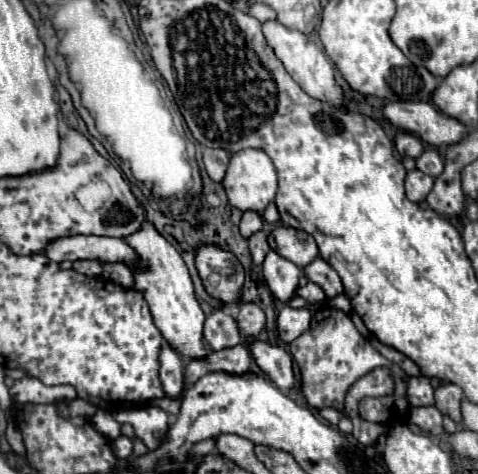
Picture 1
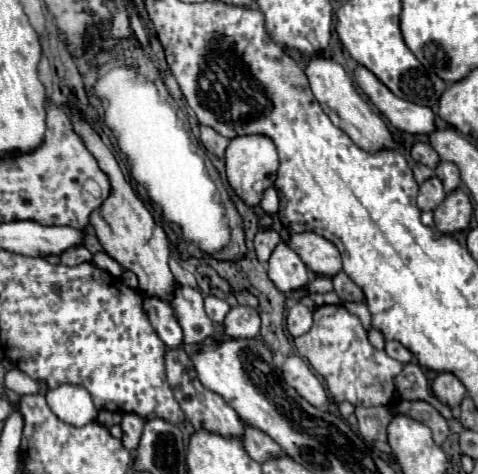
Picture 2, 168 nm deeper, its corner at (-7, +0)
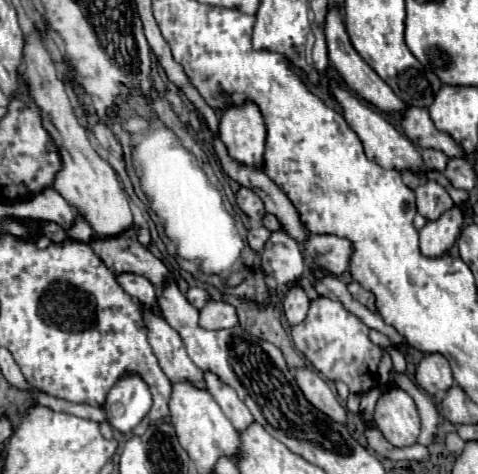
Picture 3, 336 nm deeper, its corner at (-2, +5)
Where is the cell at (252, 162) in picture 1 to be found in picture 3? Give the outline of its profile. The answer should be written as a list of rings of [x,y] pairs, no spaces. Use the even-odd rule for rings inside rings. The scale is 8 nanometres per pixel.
[[[253,102],[223,110],[219,136],[225,142],[231,158],[249,166],[263,164],[265,152],[265,122]]]

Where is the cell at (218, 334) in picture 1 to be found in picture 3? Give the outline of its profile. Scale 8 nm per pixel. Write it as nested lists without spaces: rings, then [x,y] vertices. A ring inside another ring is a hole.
[[[189,288],[185,296],[187,296],[189,304],[193,304],[195,308],[203,308],[207,302],[207,292],[203,288]]]

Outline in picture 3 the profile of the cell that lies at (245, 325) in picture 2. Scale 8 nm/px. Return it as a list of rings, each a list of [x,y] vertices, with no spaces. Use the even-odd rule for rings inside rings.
[[[209,300],[199,310],[199,326],[205,330],[221,330],[221,328],[233,328],[237,326],[237,314],[235,308],[225,302],[213,302]]]

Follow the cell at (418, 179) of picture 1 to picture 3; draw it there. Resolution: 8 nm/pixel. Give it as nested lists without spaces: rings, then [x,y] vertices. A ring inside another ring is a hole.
[[[425,180],[415,188],[417,196],[417,212],[427,220],[437,220],[441,214],[451,210],[455,202],[447,194],[447,190],[435,180]]]

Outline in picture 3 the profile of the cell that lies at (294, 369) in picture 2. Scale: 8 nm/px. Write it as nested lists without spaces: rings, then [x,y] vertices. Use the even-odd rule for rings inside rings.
[[[301,368],[297,370],[297,384],[305,398],[323,414],[327,414],[331,420],[339,424],[347,424],[347,410],[339,404],[333,390],[327,386],[327,382],[313,370]]]

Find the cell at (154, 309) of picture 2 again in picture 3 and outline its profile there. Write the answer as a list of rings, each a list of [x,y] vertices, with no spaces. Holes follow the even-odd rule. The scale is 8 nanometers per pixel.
[[[123,272],[117,276],[117,282],[125,288],[125,292],[131,296],[131,298],[137,298],[139,302],[143,302],[143,306],[155,306],[157,310],[157,292],[155,292],[155,286],[139,276],[139,274],[131,274],[131,272]]]

